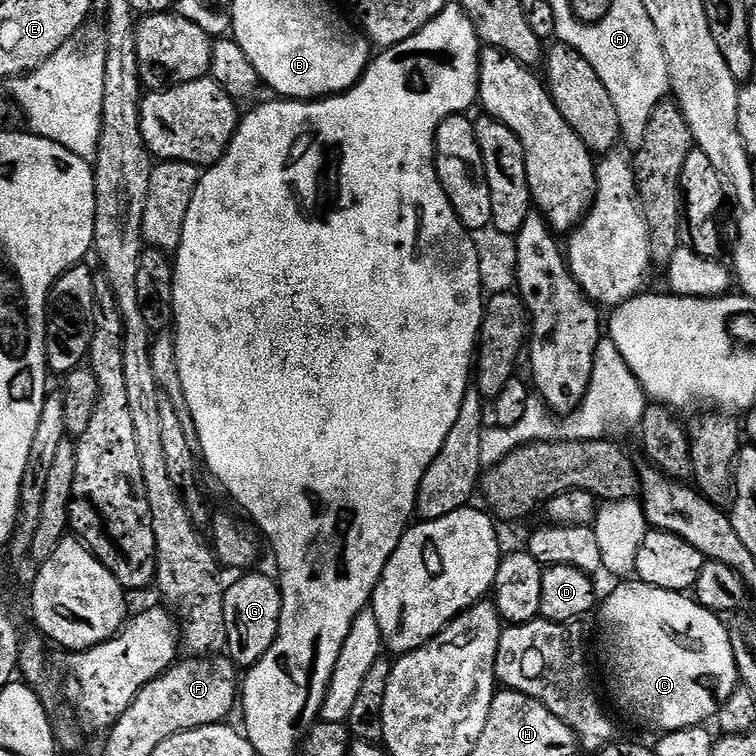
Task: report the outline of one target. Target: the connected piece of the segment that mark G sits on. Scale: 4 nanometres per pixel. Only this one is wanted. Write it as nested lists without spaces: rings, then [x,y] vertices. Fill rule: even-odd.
[[[244,574],[241,580],[236,580],[231,585],[230,583],[225,587],[224,590],[224,613],[226,614],[226,634],[228,635],[228,647],[226,649],[227,655],[230,657],[233,664],[236,665],[237,669],[247,670],[249,668],[253,668],[256,663],[262,658],[264,654],[268,650],[270,650],[270,646],[276,641],[276,635],[278,634],[278,630],[280,629],[280,611],[282,610],[282,606],[284,603],[282,602],[282,598],[280,597],[280,585],[277,583],[275,579],[272,580],[268,576],[248,576],[252,574]]]

